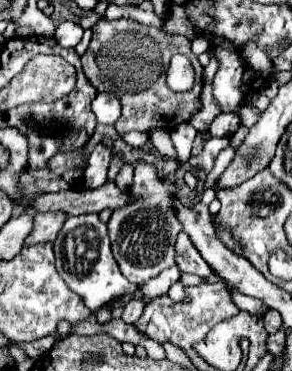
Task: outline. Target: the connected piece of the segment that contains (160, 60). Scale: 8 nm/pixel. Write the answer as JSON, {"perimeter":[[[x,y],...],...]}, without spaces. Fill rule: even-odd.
{"perimeter":[[[100,19],[94,25],[94,37],[90,41],[88,51],[82,55],[82,69],[88,79],[88,83],[100,91],[100,93],[112,93],[122,103],[122,115],[116,121],[116,131],[122,135],[124,131],[148,131],[164,129],[174,131],[180,123],[188,123],[194,113],[200,111],[202,101],[202,65],[198,63],[196,55],[190,51],[190,39],[184,35],[172,35],[156,27],[140,25],[134,19]],[[146,47],[156,47],[158,51],[152,51]],[[174,53],[182,53],[190,59],[194,71],[196,71],[196,83],[194,89],[188,93],[176,93],[166,85],[166,69]]]}

